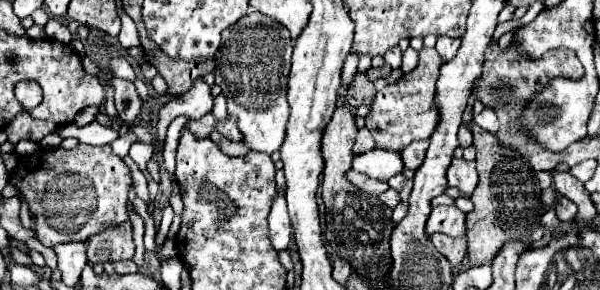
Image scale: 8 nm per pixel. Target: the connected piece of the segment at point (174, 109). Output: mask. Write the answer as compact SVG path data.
M197 79L191 87L191 91L179 95L179 97L173 97L171 101L167 101L161 109L159 109L159 121L157 121L157 151L163 149L163 143L165 143L165 133L167 133L167 127L169 123L183 115L183 117L189 117L189 119L201 119L203 115L207 115L213 107L213 97L211 97L211 89L209 85L205 85L201 79Z

